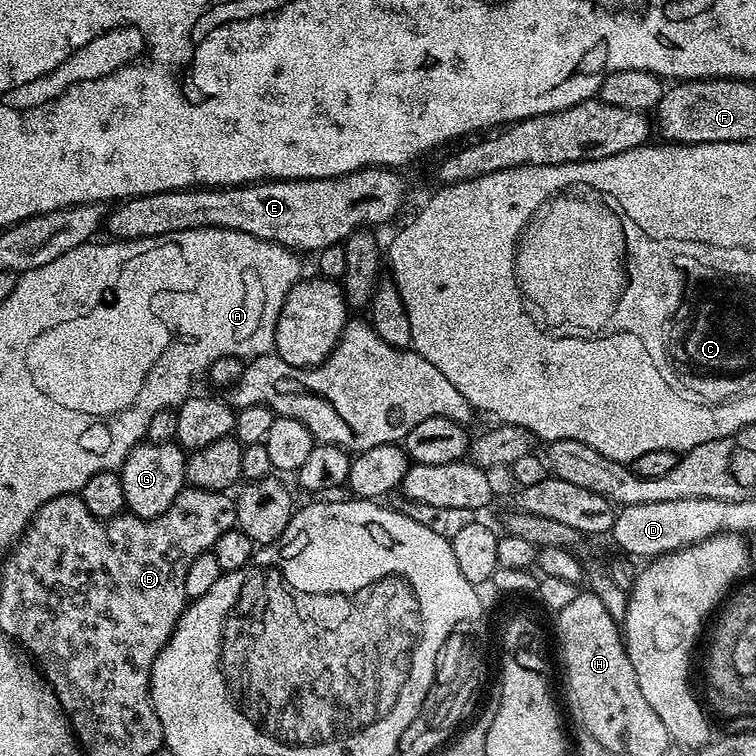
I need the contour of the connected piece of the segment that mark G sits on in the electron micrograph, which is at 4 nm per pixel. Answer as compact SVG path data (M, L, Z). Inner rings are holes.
M176 442L136 444L134 450L130 450L130 454L124 459L123 466L118 469L127 511L143 520L153 520L166 514L166 510L170 510L174 498L178 498L178 494L186 486L185 459L185 450Z

